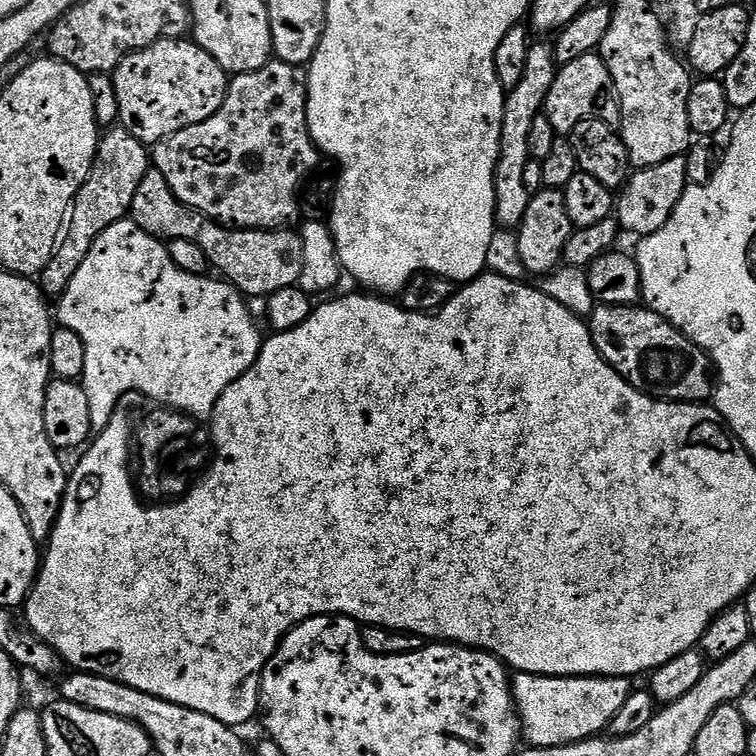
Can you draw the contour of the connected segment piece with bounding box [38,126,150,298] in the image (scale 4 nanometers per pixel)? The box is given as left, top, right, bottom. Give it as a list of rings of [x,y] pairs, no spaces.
[[[112,126],[101,135],[92,173],[76,195],[66,221],[66,231],[52,254],[52,261],[38,277],[45,297],[59,298],[66,290],[70,278],[78,274],[78,266],[82,266],[86,254],[90,254],[90,246],[94,246],[98,234],[131,213],[134,194],[138,194],[138,186],[142,186],[142,178],[149,170],[149,149],[141,140],[134,138],[134,134],[130,134],[123,126]]]

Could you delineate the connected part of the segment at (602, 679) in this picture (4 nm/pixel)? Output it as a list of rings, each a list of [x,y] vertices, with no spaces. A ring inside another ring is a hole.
[[[529,676],[524,680],[522,700],[522,740],[533,748],[560,747],[580,740],[599,737],[625,705],[634,691],[633,681],[626,676]]]

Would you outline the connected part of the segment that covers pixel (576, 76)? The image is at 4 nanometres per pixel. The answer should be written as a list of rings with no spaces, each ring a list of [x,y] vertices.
[[[591,52],[563,65],[554,78],[554,86],[550,88],[543,115],[548,117],[550,126],[554,126],[557,134],[570,134],[574,126],[578,126],[578,122],[587,120],[601,120],[613,126],[619,125],[620,102],[616,98],[616,87],[603,58],[596,52]]]

